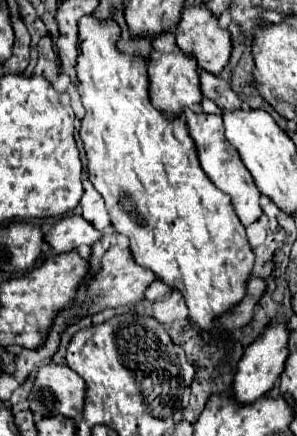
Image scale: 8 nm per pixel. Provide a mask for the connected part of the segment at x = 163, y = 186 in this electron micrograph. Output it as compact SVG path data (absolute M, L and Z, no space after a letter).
M84 16L78 30L80 54L76 72L80 80L78 88L82 94L82 104L86 108L86 116L82 118L80 126L80 138L84 142L88 160L88 180L104 198L116 232L130 238L130 252L136 264L152 270L158 280L182 294L188 306L188 320L200 336L206 334L206 340L222 342L224 334L214 328L214 320L226 312L232 312L234 304L238 304L238 300L242 300L246 294L246 280L252 274L254 252L246 240L244 226L254 224L262 216L262 208L258 204L262 194L258 192L250 172L246 172L238 152L230 148L230 142L222 132L222 116L194 114L192 110L186 110L186 122L180 118L168 120L150 104L146 60L116 50L116 40L120 36L118 24L114 20L100 22L94 16Z

